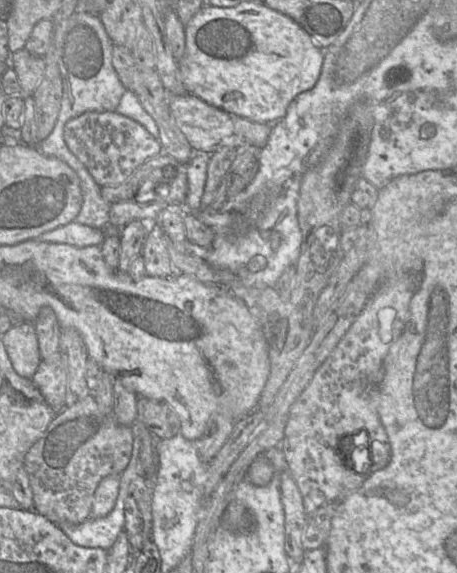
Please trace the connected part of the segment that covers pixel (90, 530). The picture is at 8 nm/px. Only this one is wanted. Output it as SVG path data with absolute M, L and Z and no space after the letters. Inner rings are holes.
M134 437L133 449L127 467L120 474L119 493L112 511L102 518L90 517L79 524L59 522L56 525L76 545L110 550L120 533L124 531L124 503L129 484L137 476L139 439Z

